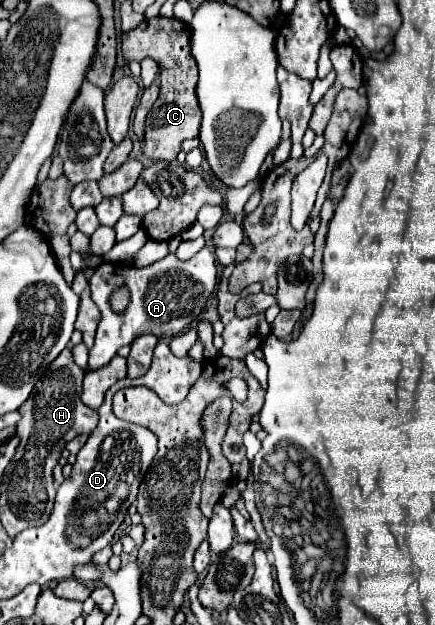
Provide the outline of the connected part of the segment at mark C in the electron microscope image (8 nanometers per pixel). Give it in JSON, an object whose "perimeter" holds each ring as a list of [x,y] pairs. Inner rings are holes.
{"perimeter":[[[147,19],[129,33],[123,33],[121,49],[127,63],[153,59],[161,69],[161,93],[147,117],[143,153],[153,161],[173,161],[185,139],[199,137],[201,125],[201,109],[195,97],[197,65],[189,51],[189,27],[179,19]]]}

